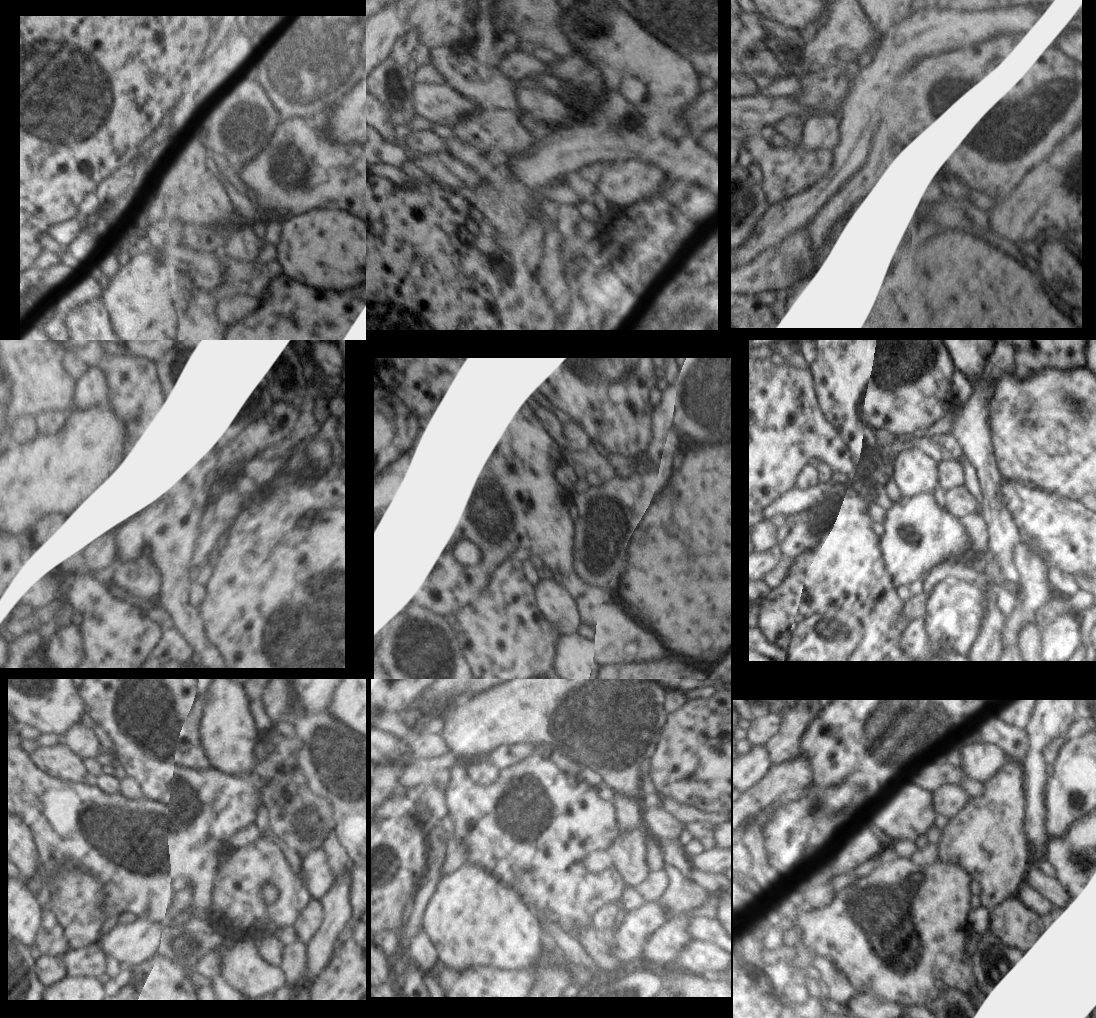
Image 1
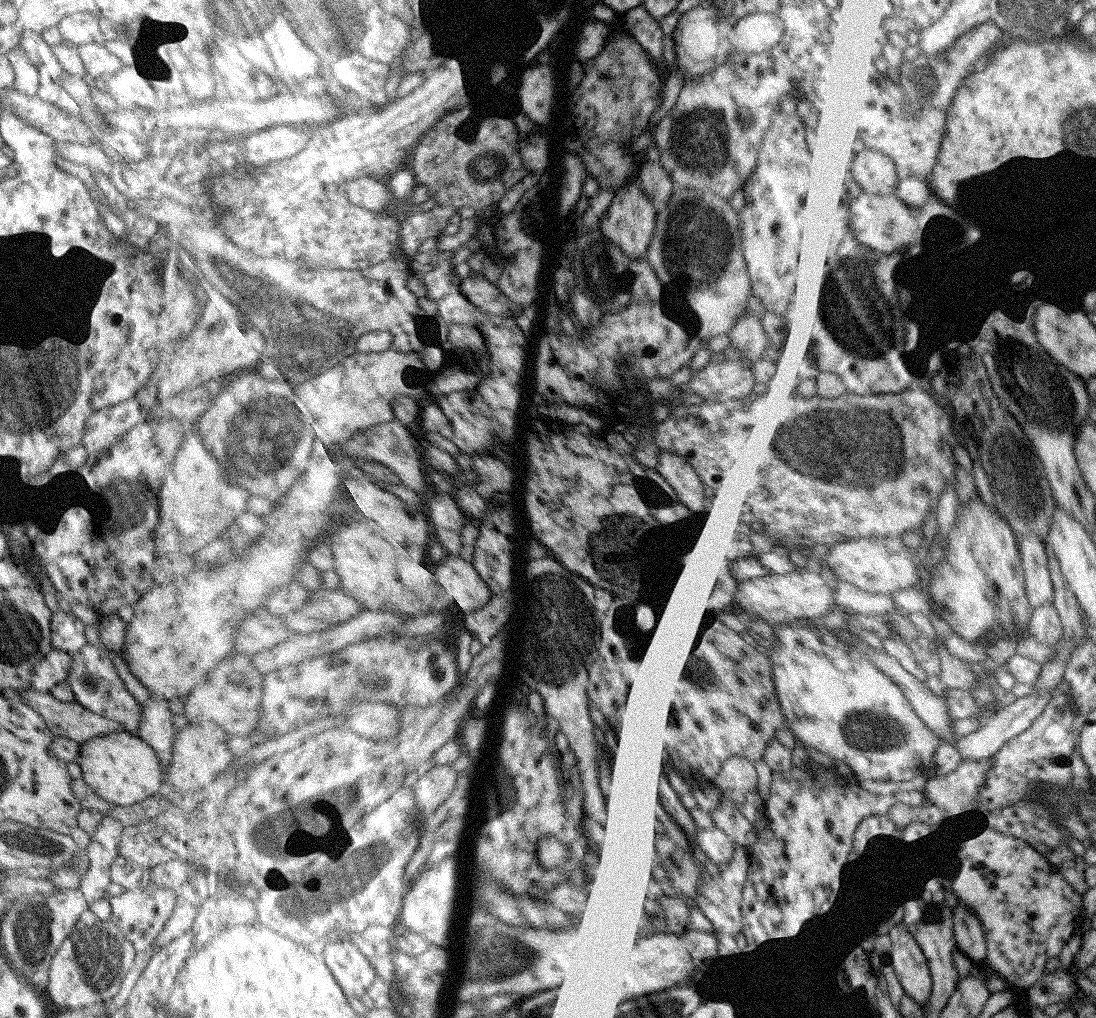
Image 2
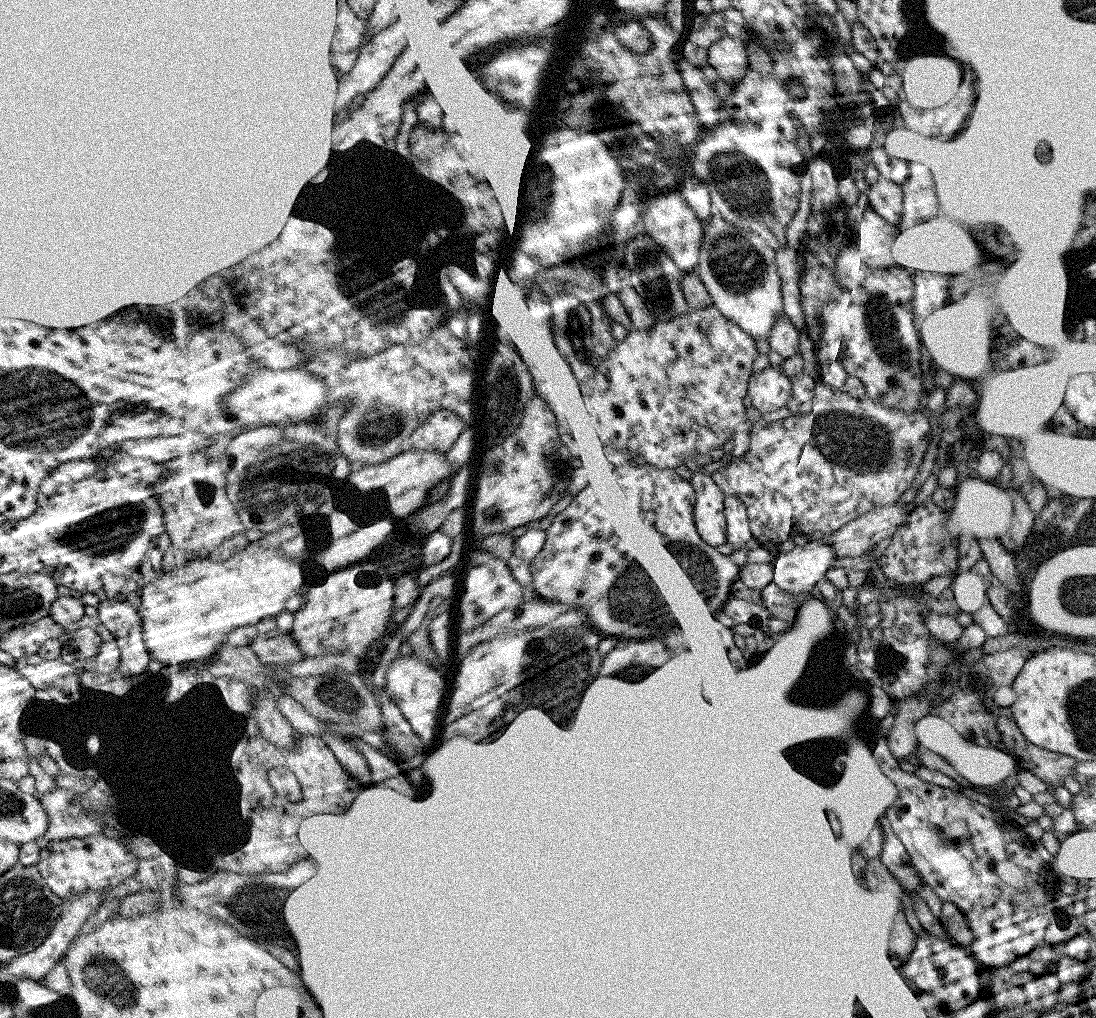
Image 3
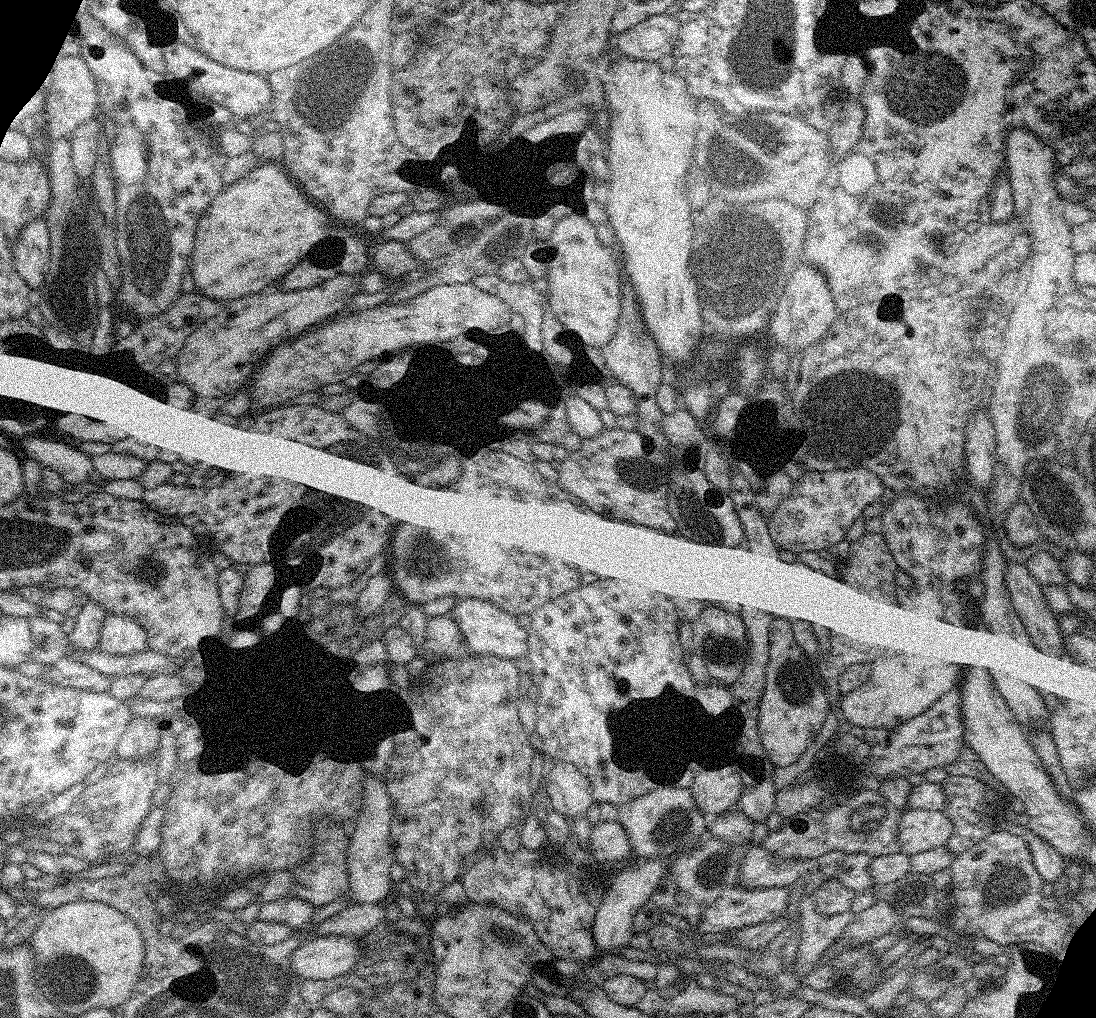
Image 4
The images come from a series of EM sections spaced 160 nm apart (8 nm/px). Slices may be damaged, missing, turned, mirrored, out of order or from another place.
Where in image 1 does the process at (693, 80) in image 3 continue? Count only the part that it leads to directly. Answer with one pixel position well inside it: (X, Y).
(917, 718)

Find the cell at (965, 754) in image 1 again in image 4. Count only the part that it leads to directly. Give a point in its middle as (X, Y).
(925, 797)

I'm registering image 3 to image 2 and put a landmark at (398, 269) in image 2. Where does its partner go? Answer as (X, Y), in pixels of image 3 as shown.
(467, 328)

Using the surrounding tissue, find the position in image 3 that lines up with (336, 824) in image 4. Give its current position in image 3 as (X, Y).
(892, 545)

